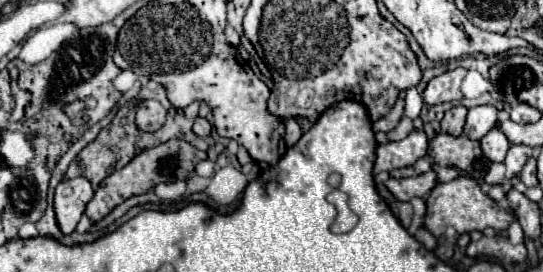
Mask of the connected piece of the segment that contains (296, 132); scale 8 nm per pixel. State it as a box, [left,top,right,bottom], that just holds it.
[284,118,302,146]

